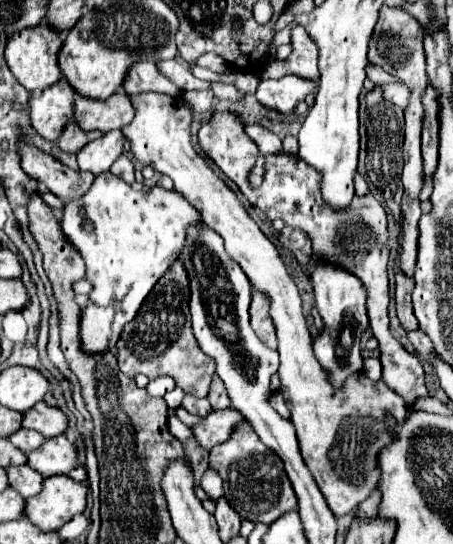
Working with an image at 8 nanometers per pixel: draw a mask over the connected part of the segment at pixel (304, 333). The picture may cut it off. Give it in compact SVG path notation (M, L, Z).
M138 93L130 95L130 101L134 105L134 119L122 129L122 135L130 141L134 159L174 181L174 191L184 195L198 209L202 221L222 235L228 255L238 261L252 287L270 297L270 317L276 327L280 353L280 393L290 409L302 459L314 475L330 511L336 517L346 515L376 489L380 479L378 453L392 441L384 417L390 413L402 421L408 413L406 401L384 381L372 381L364 373L354 373L346 379L342 391L328 383L328 375L312 351L312 337L302 315L296 283L288 275L276 245L260 231L224 179L214 175L206 159L192 147L192 109L182 97L166 97L162 93Z

